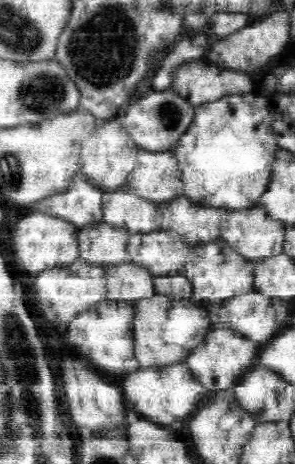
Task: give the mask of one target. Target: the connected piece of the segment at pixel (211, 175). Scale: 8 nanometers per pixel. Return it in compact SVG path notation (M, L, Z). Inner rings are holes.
M257 91L227 95L196 106L193 122L173 150L182 172L184 196L219 208L251 208L259 200L259 192L269 184L277 148L267 108L267 97ZM235 120L247 124L247 130L239 128Z

